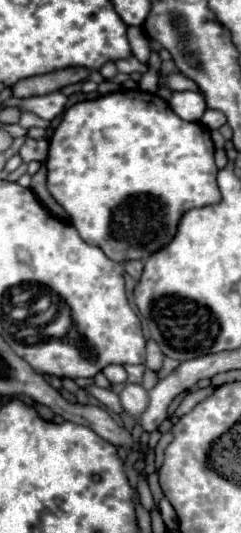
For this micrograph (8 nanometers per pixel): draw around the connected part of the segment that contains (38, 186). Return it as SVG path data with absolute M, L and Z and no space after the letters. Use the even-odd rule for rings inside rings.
M42 164L42 168L32 176L32 184L30 184L30 190L38 196L38 200L54 214L54 216L58 216L58 218L62 218L62 220L66 220L66 222L70 222L70 218L66 216L66 212L60 208L60 204L50 196L50 192L48 192L46 185L46 177L47 177L47 169Z

